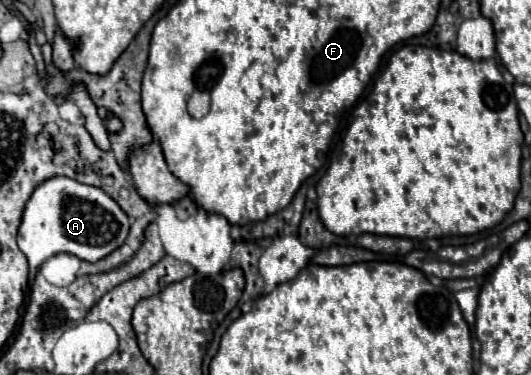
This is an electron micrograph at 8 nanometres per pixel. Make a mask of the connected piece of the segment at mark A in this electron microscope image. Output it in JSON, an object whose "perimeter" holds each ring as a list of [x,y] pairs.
{"perimeter":[[[50,177],[32,191],[24,205],[18,247],[28,257],[30,277],[34,277],[40,265],[56,253],[70,253],[92,263],[106,257],[124,243],[128,229],[128,215],[102,189],[82,185],[70,177]]]}

